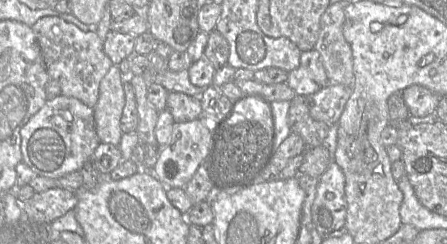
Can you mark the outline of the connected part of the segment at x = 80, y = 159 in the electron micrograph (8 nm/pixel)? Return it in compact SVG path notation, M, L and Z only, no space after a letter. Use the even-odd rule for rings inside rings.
M62 94L47 100L44 106L21 128L20 133L22 138L22 161L36 175L52 179L59 179L68 173L80 171L86 162L92 160L94 151L100 143L96 132L93 109L77 98Z

